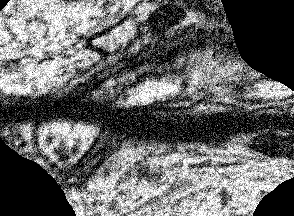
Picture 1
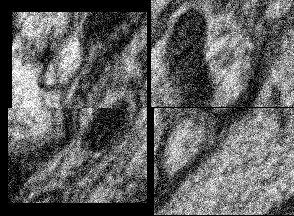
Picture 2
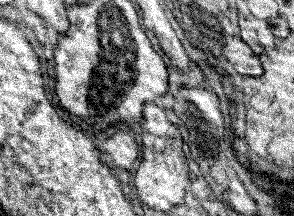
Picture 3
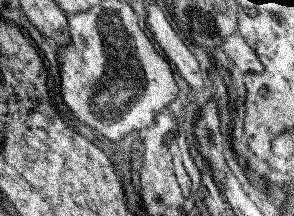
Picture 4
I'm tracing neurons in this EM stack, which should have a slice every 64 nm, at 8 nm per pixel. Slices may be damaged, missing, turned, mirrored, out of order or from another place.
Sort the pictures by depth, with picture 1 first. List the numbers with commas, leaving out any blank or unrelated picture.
1, 4, 3, 2

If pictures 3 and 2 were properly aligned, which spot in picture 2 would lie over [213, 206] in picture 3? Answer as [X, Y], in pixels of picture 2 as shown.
[86, 183]

